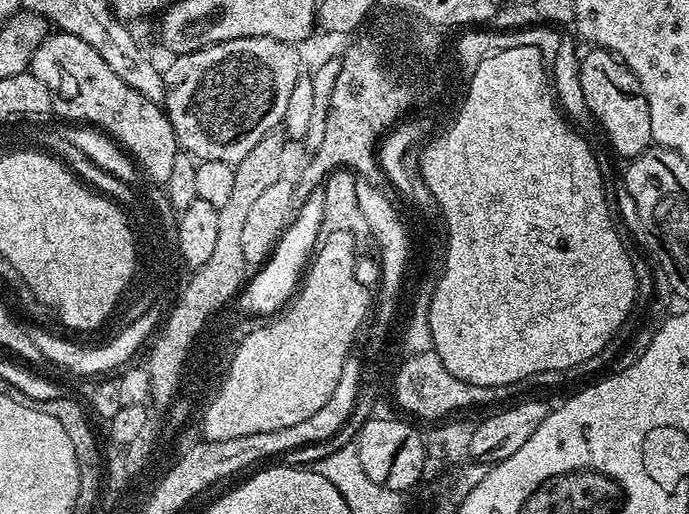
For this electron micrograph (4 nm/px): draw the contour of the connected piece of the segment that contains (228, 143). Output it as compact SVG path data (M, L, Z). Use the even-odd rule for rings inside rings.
M251 36L211 44L209 48L176 56L173 64L163 69L162 107L172 124L177 145L197 161L217 160L234 166L246 158L246 154L250 154L250 150L262 142L267 132L279 129L284 123L286 105L294 91L294 82L298 82L302 75L300 56L296 52L299 51L293 45L283 44L269 36Z

